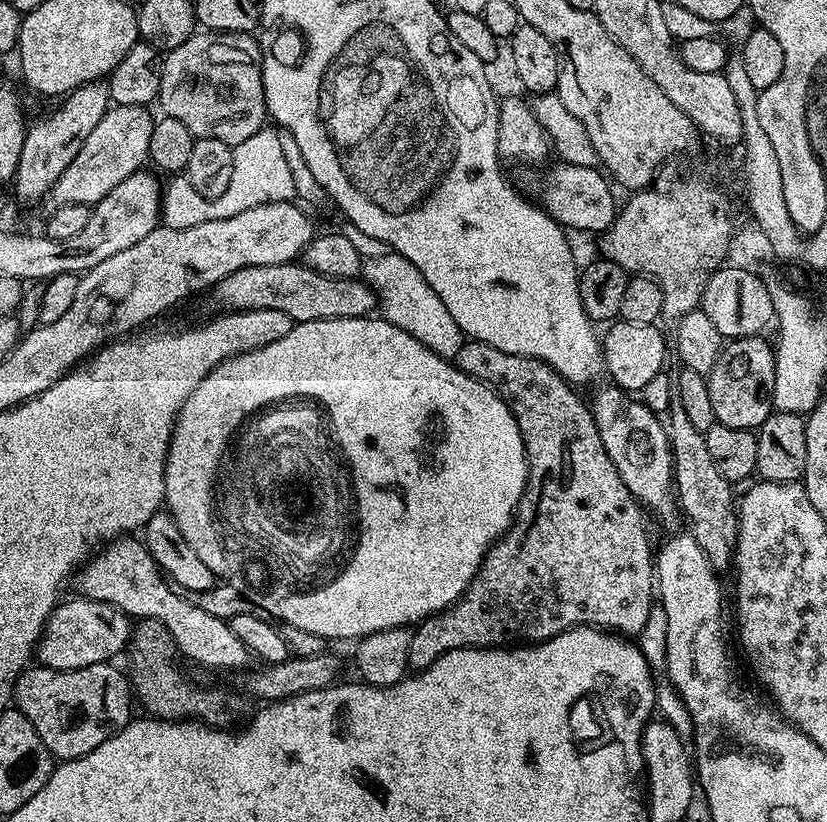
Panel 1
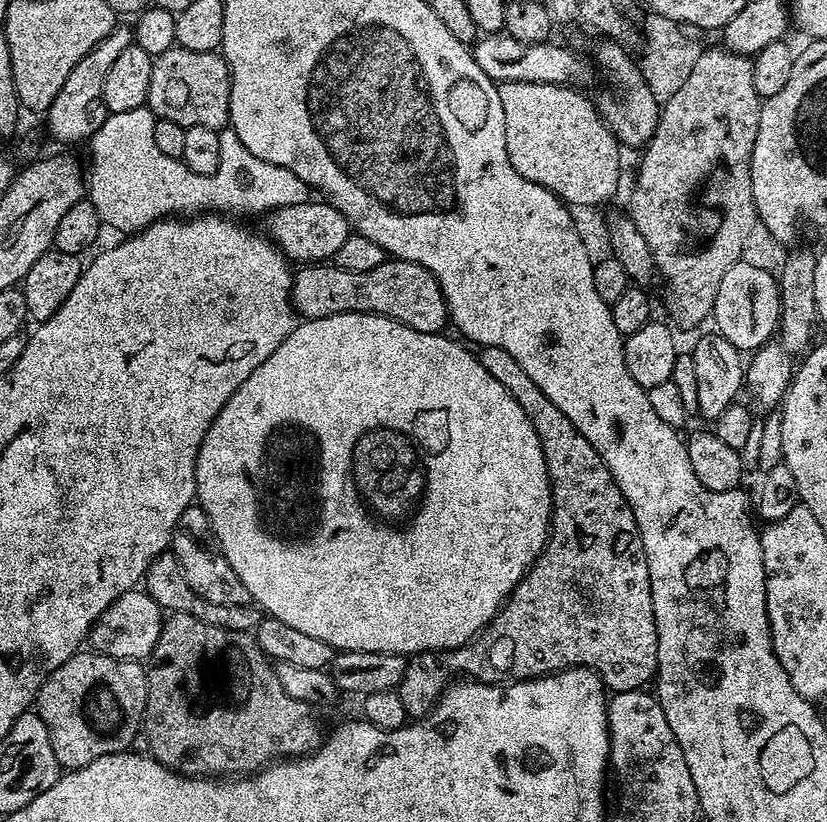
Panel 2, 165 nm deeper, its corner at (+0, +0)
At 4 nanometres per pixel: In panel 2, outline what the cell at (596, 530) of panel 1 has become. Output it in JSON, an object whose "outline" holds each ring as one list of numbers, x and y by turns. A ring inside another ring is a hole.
{"outline":[[498,346,481,347,478,355,482,367,489,372,522,406,526,418,534,426,548,467,548,481,552,487,552,523,548,542,528,568,528,572,514,586,504,607,496,611,494,619,480,631,480,635,460,648,446,652,421,652,409,659,406,674,398,689,402,706,409,718,419,718,432,711,442,695,457,678,481,680,483,684,510,684,533,676,551,676,564,668,589,668,600,675,605,689,612,692,635,692,653,679,658,666,658,634,654,622,654,602,650,590,650,570,642,546,634,514,606,462,586,442,579,430,530,382,530,374]]}

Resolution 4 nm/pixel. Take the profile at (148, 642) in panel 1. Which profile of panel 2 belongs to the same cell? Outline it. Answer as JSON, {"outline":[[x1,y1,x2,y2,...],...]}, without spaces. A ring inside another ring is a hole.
{"outline":[[181,612,171,613,165,619,162,630,158,636,158,642,154,646,152,655,146,664,146,671,148,674,148,697,146,698,146,710,144,711,144,723,142,725,143,735,148,735,148,748,147,751,160,763,162,766,166,766,172,772,179,772,182,776,191,776,193,778,239,778,245,774,251,774,258,772,262,768,267,768,269,764,273,763,277,758,303,758,316,751,322,743,322,732,320,736,320,724,316,721,313,705,306,702,298,702,298,698,290,698,290,694,286,694,286,690,282,690,282,684,278,682,278,674,274,667,273,661,269,660,267,654,260,649,255,635,252,632,239,632,238,630,226,630,225,628,219,628,219,626,210,626,206,622,202,622,198,618,194,618,190,614,182,614]]}

